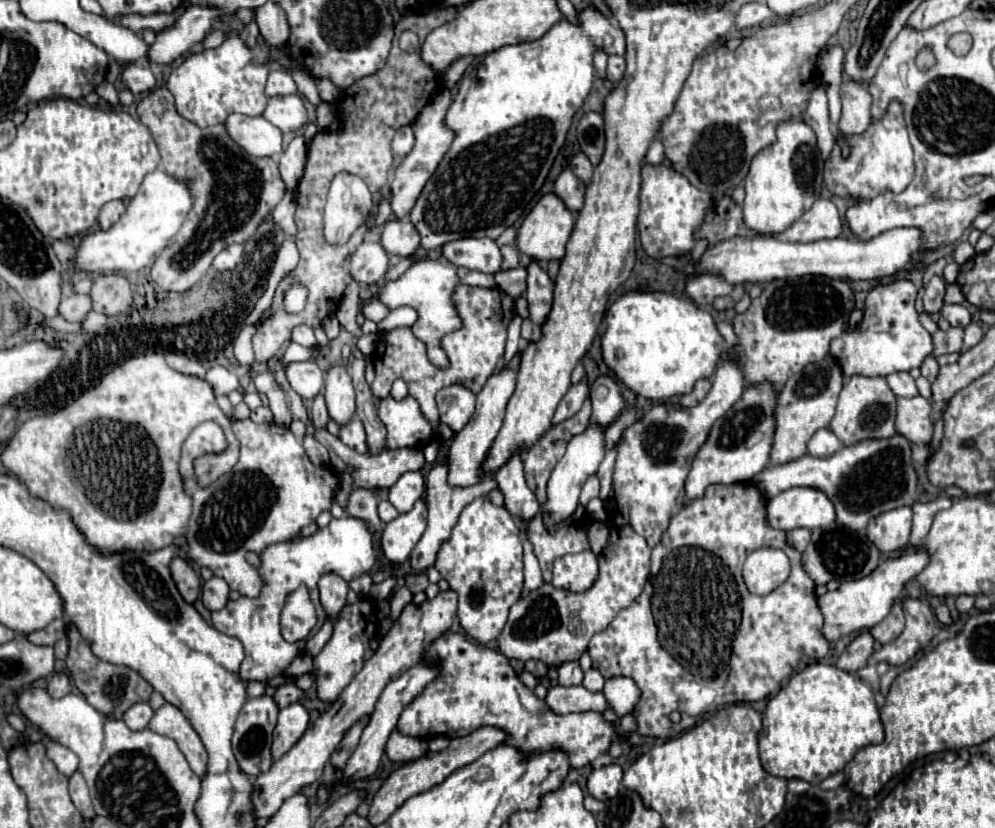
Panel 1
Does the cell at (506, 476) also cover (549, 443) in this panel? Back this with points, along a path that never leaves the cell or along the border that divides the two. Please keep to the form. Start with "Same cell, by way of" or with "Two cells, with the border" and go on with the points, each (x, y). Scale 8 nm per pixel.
Two cells, with the border (523, 455), (524, 476), (527, 485), (535, 493), (535, 497), (541, 507)

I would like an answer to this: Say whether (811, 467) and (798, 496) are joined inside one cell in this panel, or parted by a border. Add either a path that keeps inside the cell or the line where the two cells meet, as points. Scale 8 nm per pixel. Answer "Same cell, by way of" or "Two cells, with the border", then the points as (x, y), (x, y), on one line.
Two cells, with the border (768, 498), (776, 497), (779, 493), (793, 487), (820, 489), (827, 494), (827, 497), (831, 499), (835, 506), (835, 523)

